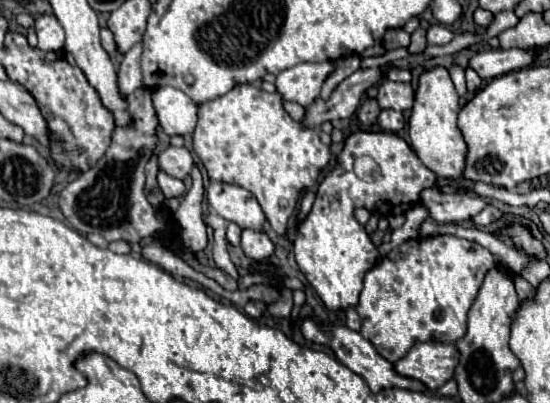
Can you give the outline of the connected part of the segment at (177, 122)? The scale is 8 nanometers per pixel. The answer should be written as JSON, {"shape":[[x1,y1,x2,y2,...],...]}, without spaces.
{"shape":[[156,88,152,92,154,108,160,126,168,136,174,134,192,134,196,126,196,112,198,106,182,92,176,88]]}

